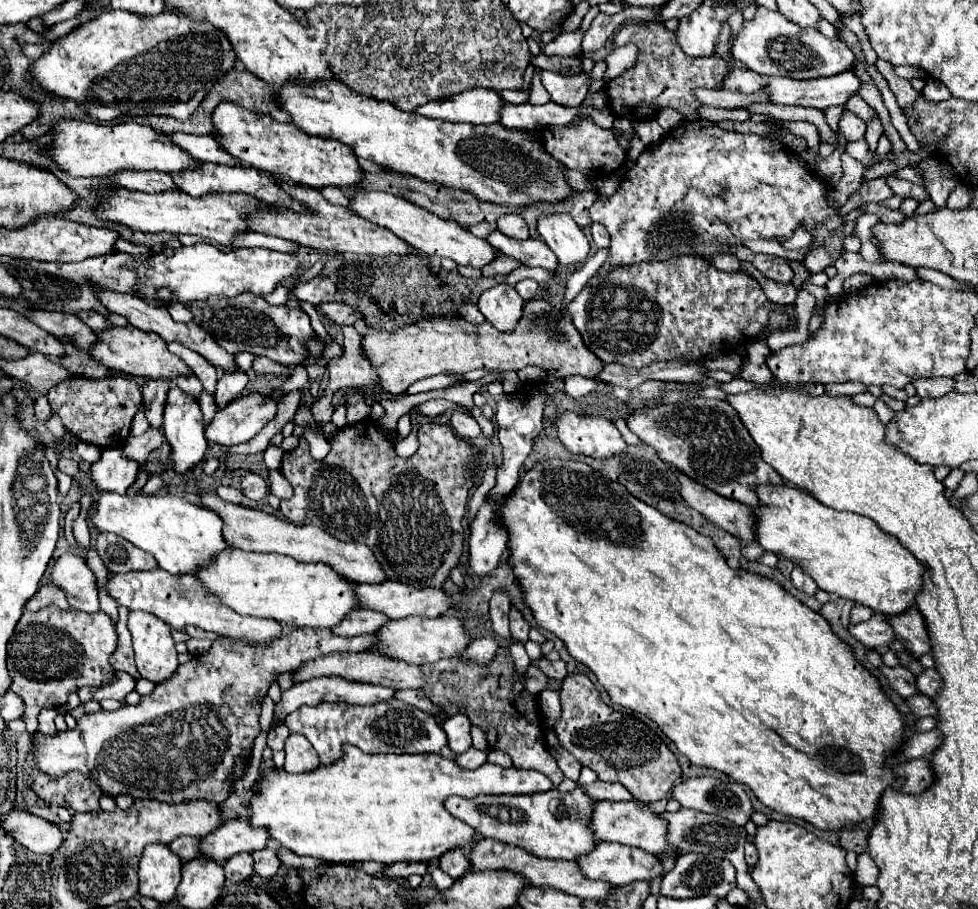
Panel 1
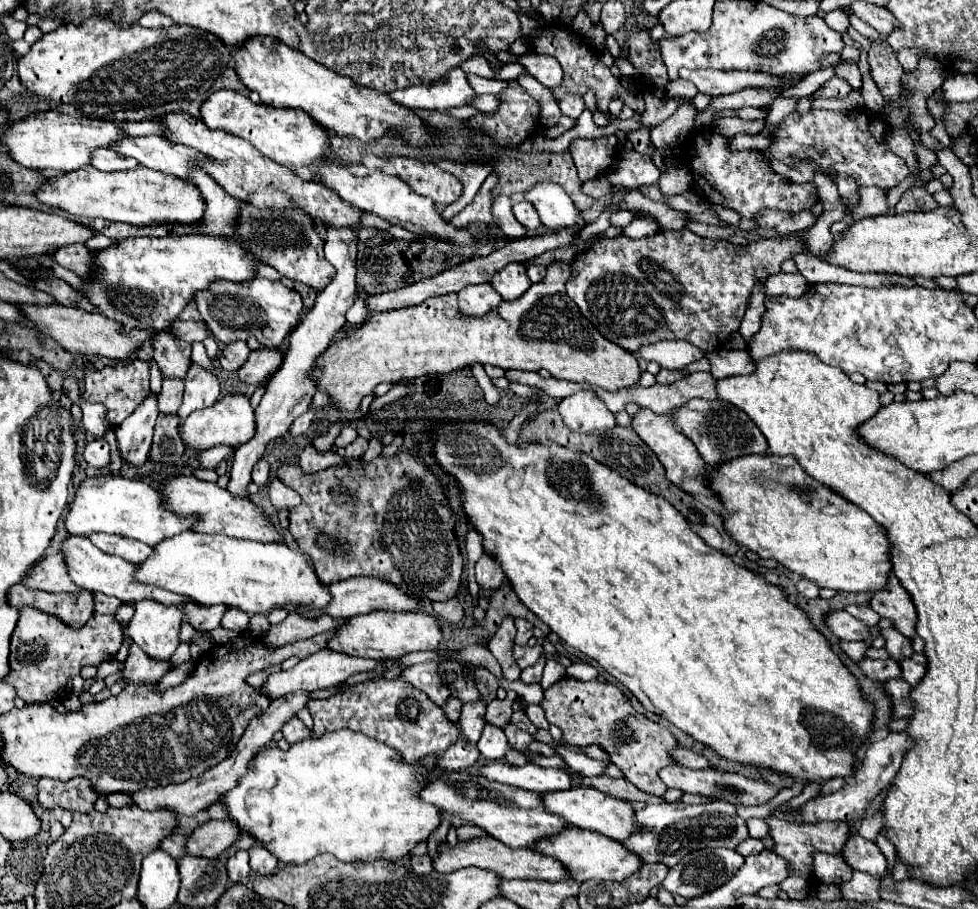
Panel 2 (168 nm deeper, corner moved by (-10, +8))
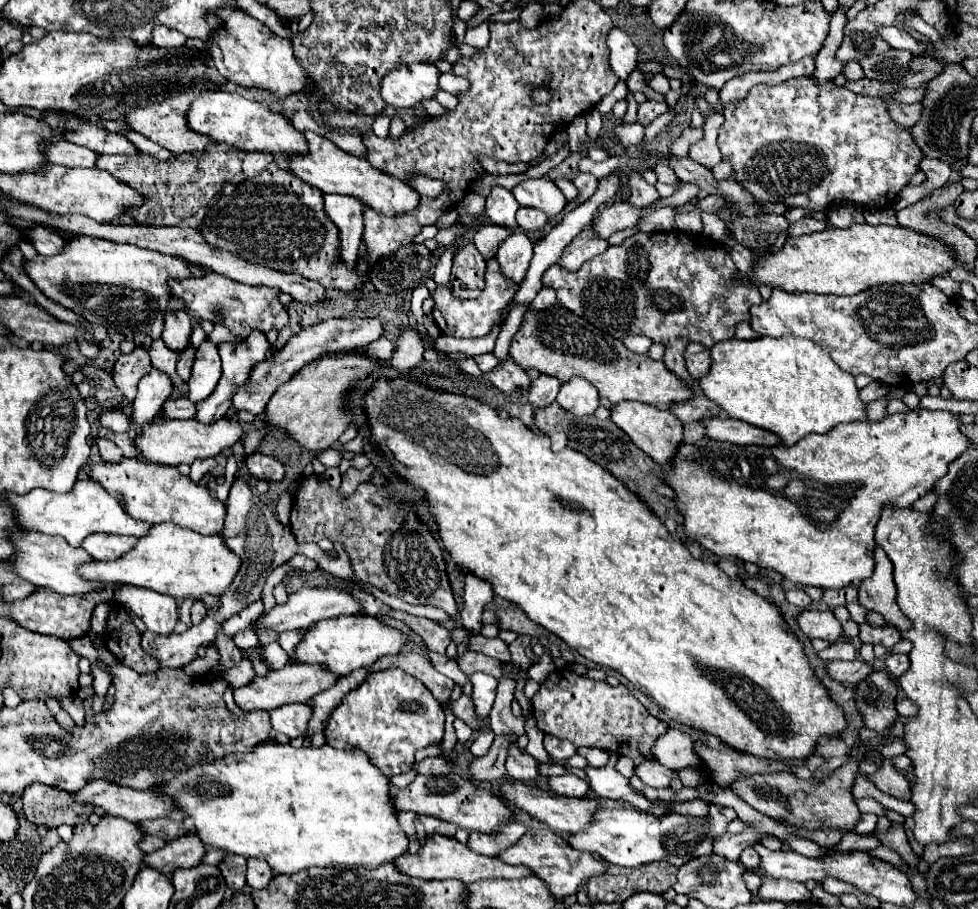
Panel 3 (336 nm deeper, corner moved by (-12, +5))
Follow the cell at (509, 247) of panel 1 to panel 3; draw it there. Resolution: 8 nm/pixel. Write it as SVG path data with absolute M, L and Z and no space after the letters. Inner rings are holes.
M494 186L490 196L486 198L486 216L490 222L494 222L498 226L516 230L518 224L516 224L514 214L518 208L520 208L520 204L516 202L516 198L512 198L510 190L500 188L500 186Z

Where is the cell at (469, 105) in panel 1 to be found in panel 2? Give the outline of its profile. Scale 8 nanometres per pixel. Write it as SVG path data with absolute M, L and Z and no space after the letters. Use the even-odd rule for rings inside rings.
M452 69L438 83L418 83L404 89L396 89L390 93L390 99L408 109L422 111L448 111L452 107L460 107L466 99L476 93L466 81L466 73L462 69Z

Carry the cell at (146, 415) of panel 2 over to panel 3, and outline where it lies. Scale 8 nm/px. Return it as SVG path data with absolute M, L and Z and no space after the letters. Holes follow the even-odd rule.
M152 368L150 374L146 374L140 380L138 394L136 394L134 404L132 404L132 420L130 420L136 436L144 428L144 424L154 422L162 404L168 400L170 392L172 392L170 378L156 368Z

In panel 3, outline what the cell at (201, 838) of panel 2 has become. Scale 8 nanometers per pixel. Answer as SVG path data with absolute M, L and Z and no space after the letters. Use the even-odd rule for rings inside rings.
M186 834L168 842L164 848L148 854L148 858L144 858L144 864L170 876L178 868L192 868L200 864L206 852L208 846L204 846L204 842L196 838L196 834Z

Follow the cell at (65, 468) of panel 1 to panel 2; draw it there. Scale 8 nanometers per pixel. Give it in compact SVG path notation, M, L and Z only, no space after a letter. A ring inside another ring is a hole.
M94 439L86 445L84 449L84 459L92 465L92 467L106 467L110 465L110 445L104 439Z

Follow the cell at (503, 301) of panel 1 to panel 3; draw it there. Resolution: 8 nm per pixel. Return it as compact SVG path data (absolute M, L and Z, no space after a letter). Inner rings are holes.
M512 232L498 248L496 260L500 272L510 280L520 284L526 276L528 262L532 260L532 242L524 232Z

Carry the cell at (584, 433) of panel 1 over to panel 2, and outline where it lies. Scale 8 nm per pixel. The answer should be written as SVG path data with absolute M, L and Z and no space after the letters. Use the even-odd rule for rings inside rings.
M578 391L564 397L558 403L558 411L570 429L582 433L596 429L606 431L616 425L612 411L608 411L608 407L596 397L594 391Z

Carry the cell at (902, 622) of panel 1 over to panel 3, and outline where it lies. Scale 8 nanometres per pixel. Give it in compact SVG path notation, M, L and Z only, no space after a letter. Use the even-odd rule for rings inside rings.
M878 546L874 552L874 560L876 560L874 574L860 584L858 602L866 610L882 614L886 622L906 632L912 628L912 622L908 620L906 614L900 614L900 608L896 606L896 584L892 578L892 562L884 554L884 550Z

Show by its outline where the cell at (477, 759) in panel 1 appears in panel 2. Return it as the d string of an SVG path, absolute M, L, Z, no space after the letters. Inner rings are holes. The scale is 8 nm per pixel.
M458 741L454 743L454 747L448 747L444 751L444 755L438 759L436 767L442 771L462 771L468 769L470 765L474 765L480 757L480 751L474 743L468 741Z

